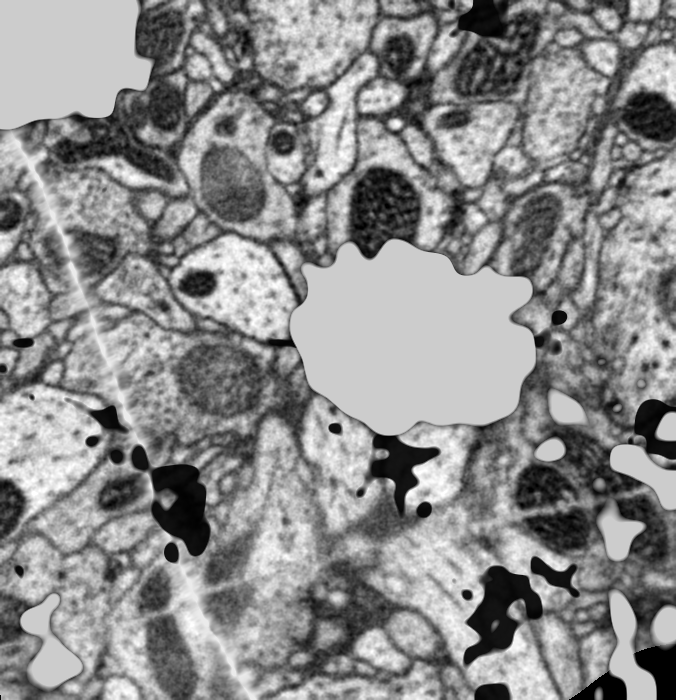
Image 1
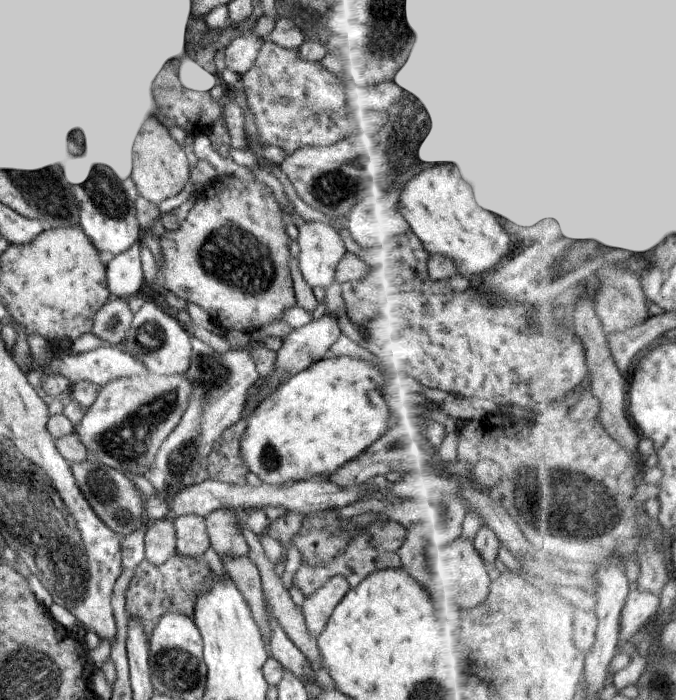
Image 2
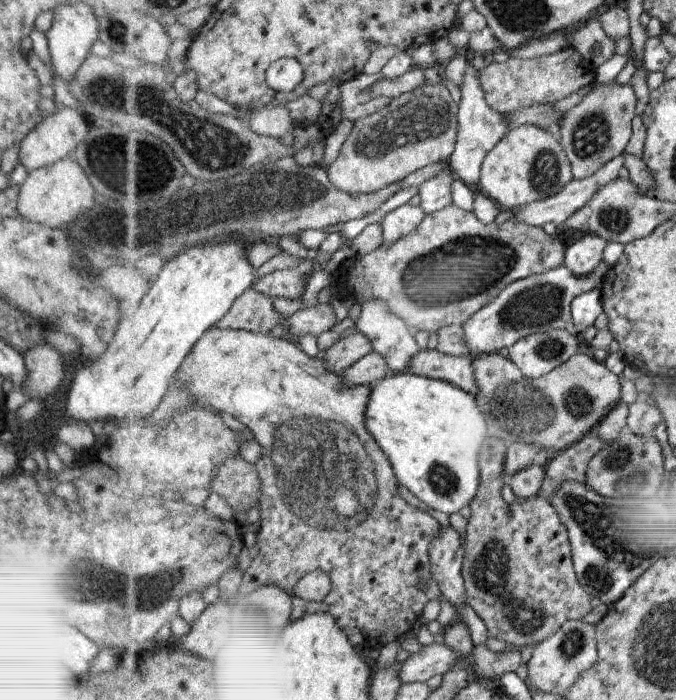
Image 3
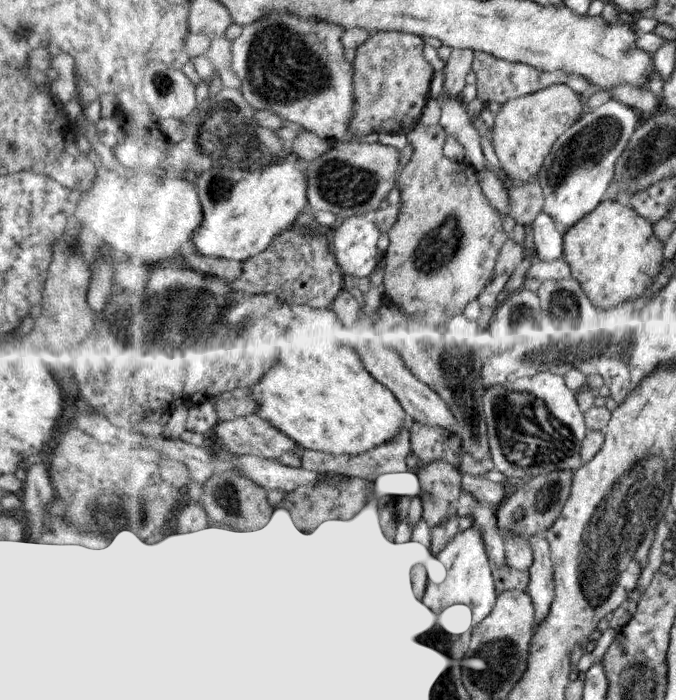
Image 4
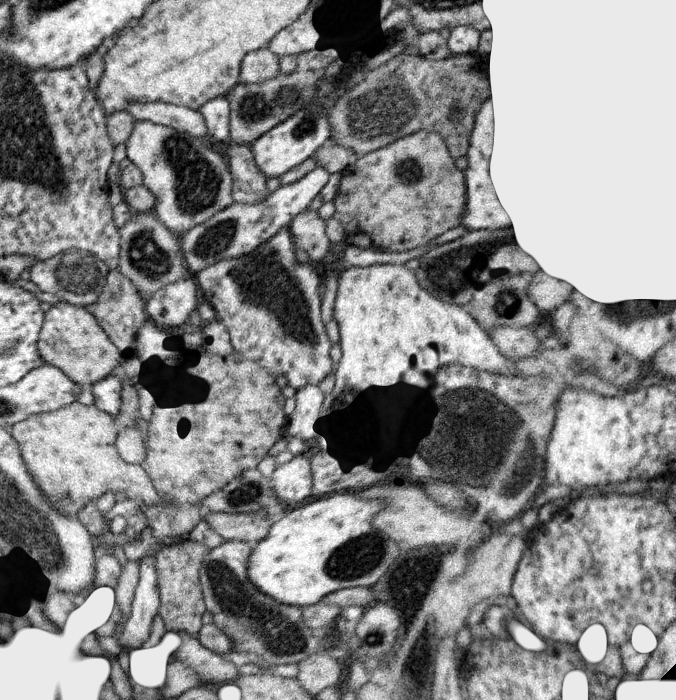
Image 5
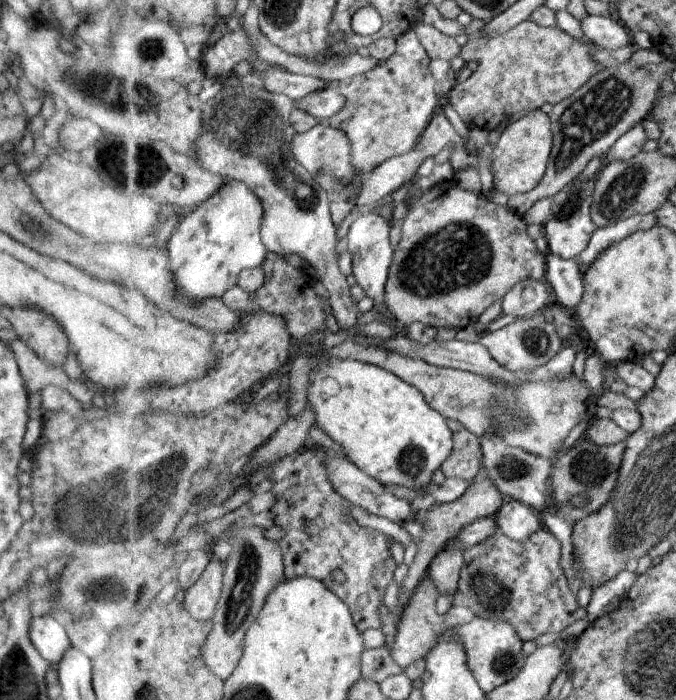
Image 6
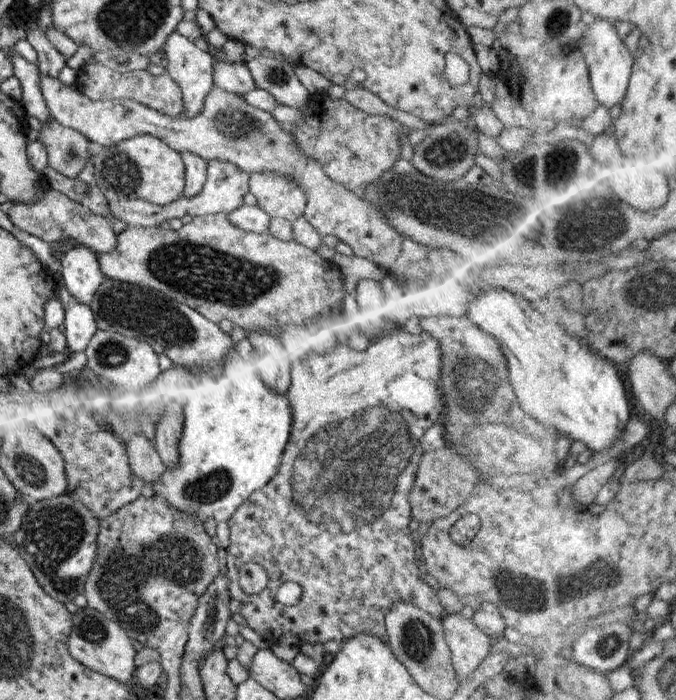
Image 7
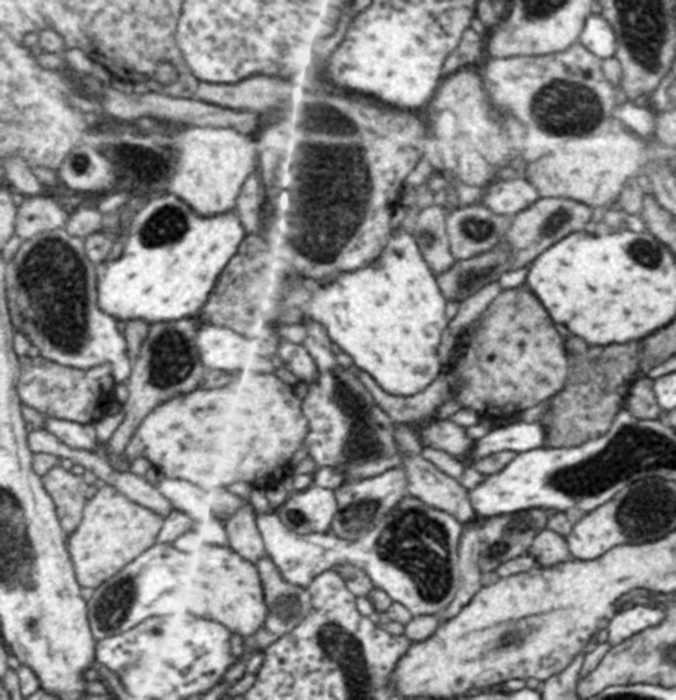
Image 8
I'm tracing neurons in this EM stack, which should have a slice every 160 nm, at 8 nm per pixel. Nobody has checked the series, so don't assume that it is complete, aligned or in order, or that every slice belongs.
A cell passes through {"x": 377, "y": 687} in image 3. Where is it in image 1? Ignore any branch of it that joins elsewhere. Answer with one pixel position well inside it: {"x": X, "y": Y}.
{"x": 32, "y": 354}

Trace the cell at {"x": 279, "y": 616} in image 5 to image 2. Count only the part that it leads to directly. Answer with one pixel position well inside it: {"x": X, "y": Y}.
{"x": 379, "y": 7}

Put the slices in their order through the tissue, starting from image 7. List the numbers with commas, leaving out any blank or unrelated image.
7, 3, 1, 6, 2, 4, 8, 5

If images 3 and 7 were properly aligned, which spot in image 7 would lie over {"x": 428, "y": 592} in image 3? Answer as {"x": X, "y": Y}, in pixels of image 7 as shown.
{"x": 253, "y": 590}

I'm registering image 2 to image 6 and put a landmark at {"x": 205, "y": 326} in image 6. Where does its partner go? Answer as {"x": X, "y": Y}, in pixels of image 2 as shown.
{"x": 469, "y": 318}

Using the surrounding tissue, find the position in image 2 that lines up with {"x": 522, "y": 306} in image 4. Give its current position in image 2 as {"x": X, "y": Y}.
{"x": 160, "y": 318}

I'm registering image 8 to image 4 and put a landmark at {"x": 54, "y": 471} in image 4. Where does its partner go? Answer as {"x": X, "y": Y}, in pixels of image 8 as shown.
{"x": 472, "y": 68}

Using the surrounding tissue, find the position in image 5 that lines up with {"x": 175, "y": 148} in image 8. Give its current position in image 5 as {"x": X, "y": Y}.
{"x": 439, "y": 573}

